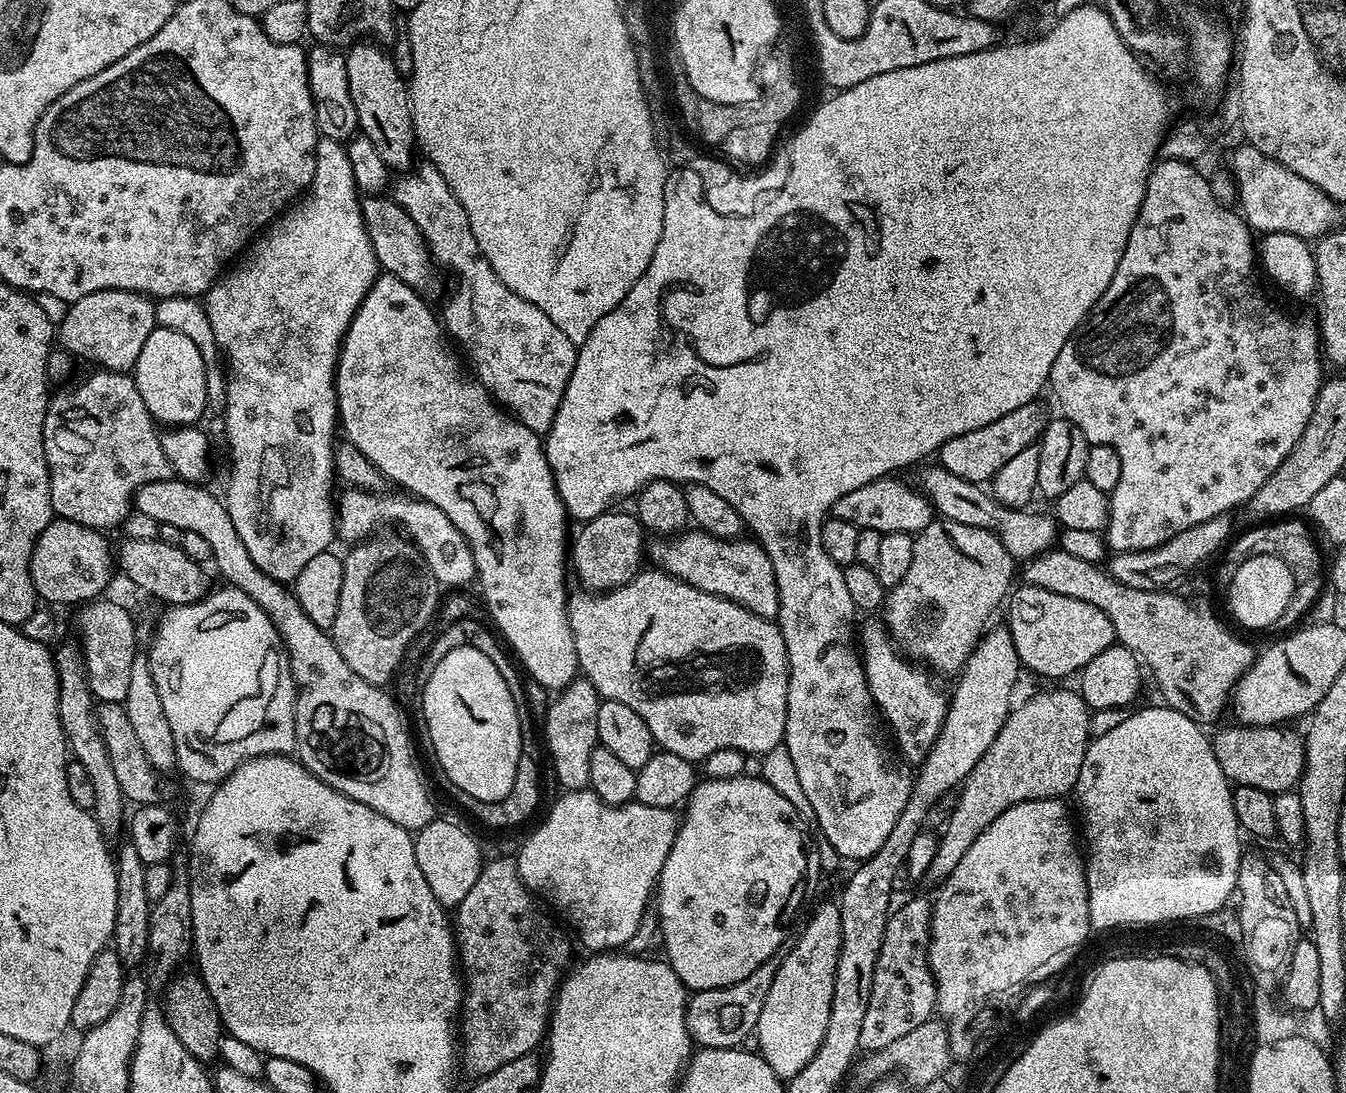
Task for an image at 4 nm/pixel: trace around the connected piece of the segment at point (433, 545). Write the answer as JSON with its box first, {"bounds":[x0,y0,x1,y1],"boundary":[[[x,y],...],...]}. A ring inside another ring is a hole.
{"bounds":[334,488,477,590],"boundary":[[[348,488],[341,496],[339,493],[334,504],[339,539],[359,542],[381,526],[395,526],[424,555],[424,560],[430,566],[434,578],[445,589],[460,590],[464,588],[463,584],[468,584],[471,580],[473,583],[477,579],[474,554],[470,550],[467,538],[458,530],[458,526],[454,526],[454,522],[450,522],[450,518],[446,518],[446,514],[442,514],[438,506],[408,494],[388,495],[379,492],[363,492],[358,488]]]}

